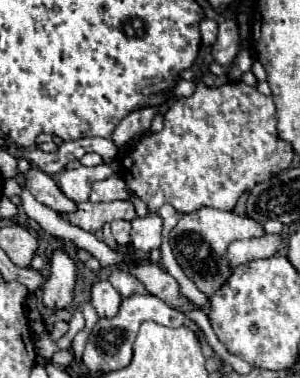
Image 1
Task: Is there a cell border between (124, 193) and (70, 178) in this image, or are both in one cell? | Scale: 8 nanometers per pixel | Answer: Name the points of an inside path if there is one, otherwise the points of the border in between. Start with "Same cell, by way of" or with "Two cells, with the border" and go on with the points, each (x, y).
Two cells, with the border (89, 200), (91, 187), (93, 186), (93, 183), (95, 181), (103, 181), (103, 179), (109, 179), (109, 177), (114, 177), (119, 174)

